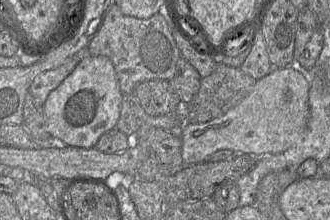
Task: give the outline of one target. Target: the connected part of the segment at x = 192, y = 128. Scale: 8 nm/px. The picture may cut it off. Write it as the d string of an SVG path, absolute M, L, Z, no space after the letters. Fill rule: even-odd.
M296 63L285 68L272 68L263 78L256 81L253 89L236 106L222 116L207 122L185 122L177 131L182 140L182 163L194 165L206 159L219 150L233 150L251 156L282 153L304 136L309 120L309 90L310 79L306 72L300 70Z

